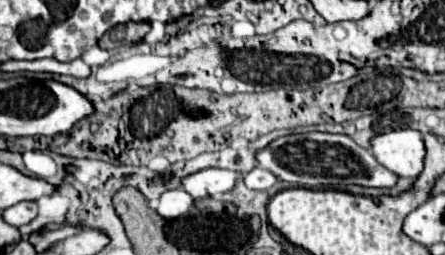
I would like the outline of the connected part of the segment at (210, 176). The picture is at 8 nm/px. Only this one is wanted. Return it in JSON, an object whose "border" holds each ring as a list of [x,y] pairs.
{"border":[[[205,169],[195,175],[183,179],[183,189],[193,199],[213,197],[219,199],[221,195],[235,189],[235,185],[243,179],[241,171],[225,171],[225,169]]]}

